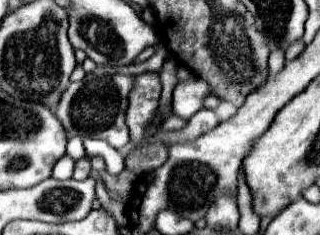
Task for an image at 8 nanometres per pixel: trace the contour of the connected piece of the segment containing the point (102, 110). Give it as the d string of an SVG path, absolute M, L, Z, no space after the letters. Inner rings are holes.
M97 67L85 75L83 81L71 83L57 105L57 117L63 123L69 137L93 137L103 139L115 149L123 149L129 143L129 127L125 123L127 95L131 91L133 77L115 73L113 67Z

